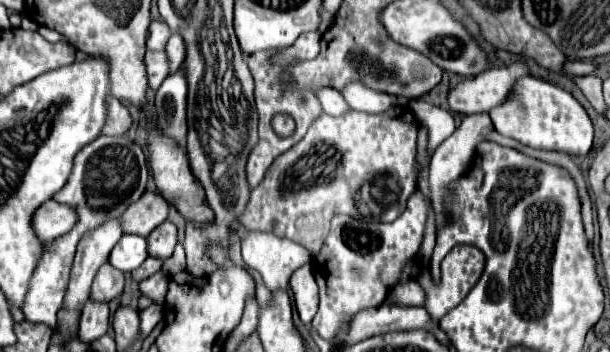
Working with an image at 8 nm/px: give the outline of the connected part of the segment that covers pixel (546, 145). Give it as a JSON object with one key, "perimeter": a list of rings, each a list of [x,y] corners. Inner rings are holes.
{"perimeter":[[[521,78],[509,100],[489,112],[499,134],[519,140],[525,146],[541,150],[567,152],[571,156],[585,156],[593,146],[593,124],[585,108],[563,88],[541,78]]]}

